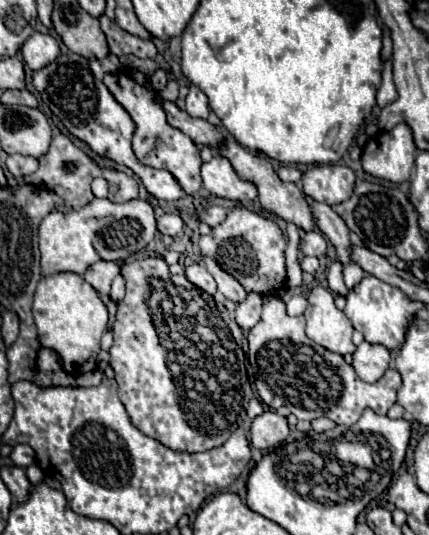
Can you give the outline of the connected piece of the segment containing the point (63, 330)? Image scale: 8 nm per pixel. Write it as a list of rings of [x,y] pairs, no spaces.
[[[58,272],[52,276],[42,276],[36,288],[32,312],[38,326],[40,344],[58,352],[62,368],[68,374],[78,376],[96,368],[100,336],[108,328],[108,310],[98,292],[80,274]]]

